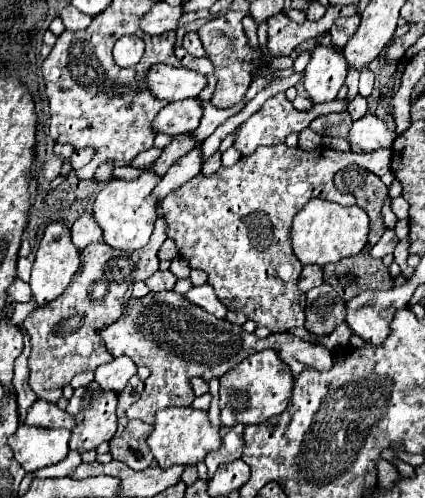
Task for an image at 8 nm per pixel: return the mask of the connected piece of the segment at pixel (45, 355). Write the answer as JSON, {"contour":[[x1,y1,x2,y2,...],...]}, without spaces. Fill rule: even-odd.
{"contour":[[158,217,154,225,154,233,146,247,136,251,120,251,108,247,104,241,96,245,88,245,80,251,80,267,70,281,70,287,54,299,52,303,38,307,32,315,28,315,22,327,30,333,32,353,28,359,30,367,30,387,38,395,38,399,56,403,62,397,62,389,70,385,72,377,82,371,94,371,96,367,112,361,114,357,102,345,98,337,98,329,114,323,122,311,126,309,126,301,132,295,130,285,140,279,150,277,158,271,158,247,166,239,166,221],[120,257,126,257,126,263,110,263]]}

